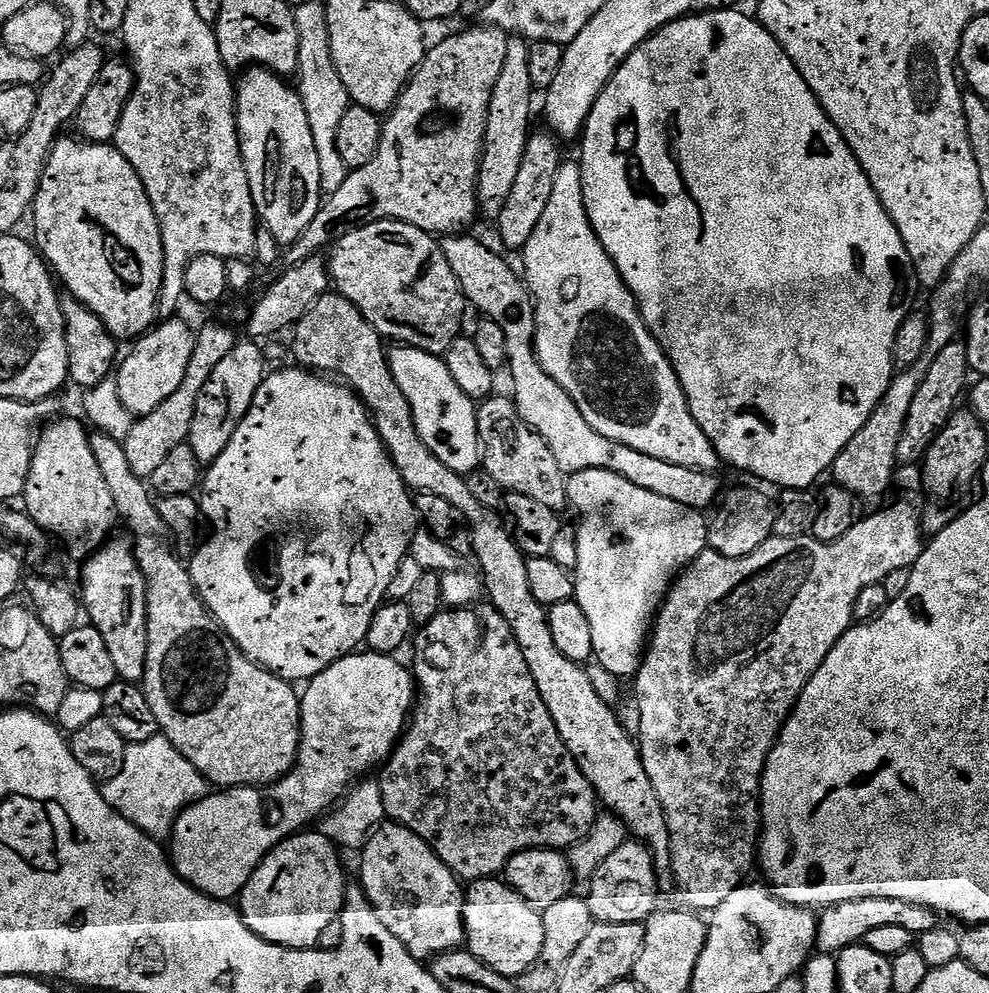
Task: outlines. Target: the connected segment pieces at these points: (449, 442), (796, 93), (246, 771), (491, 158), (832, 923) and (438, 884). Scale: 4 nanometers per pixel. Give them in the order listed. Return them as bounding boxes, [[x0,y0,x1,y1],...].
[[388,346,482,474],[578,10,918,489],[91,431,300,790],[476,38,534,222],[816,898,938,954],[359,822,465,962]]

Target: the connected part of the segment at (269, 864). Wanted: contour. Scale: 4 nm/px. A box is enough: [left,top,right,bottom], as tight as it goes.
[238,830,346,948]

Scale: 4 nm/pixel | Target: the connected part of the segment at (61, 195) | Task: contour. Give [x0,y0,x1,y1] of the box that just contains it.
[30,138,164,342]

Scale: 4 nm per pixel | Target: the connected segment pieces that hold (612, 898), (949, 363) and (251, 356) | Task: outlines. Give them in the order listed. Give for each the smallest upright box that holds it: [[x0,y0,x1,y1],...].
[[586,838,660,924],[897,342,970,465],[186,342,266,466]]

